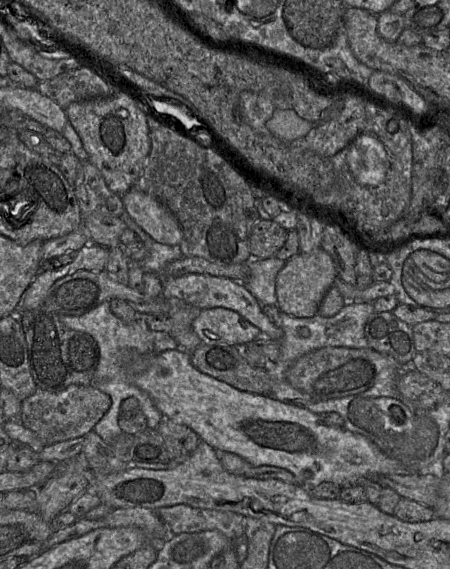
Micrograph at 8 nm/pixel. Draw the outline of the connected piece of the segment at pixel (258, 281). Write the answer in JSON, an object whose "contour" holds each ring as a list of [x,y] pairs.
{"contour":[[[275,256],[248,262],[250,275],[244,285],[263,306],[277,306],[276,277],[285,262]]]}

